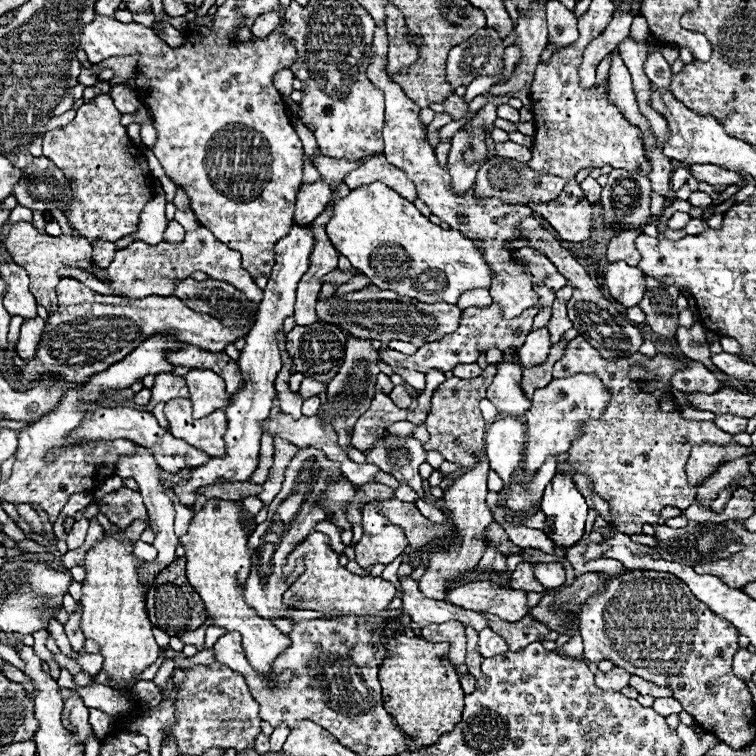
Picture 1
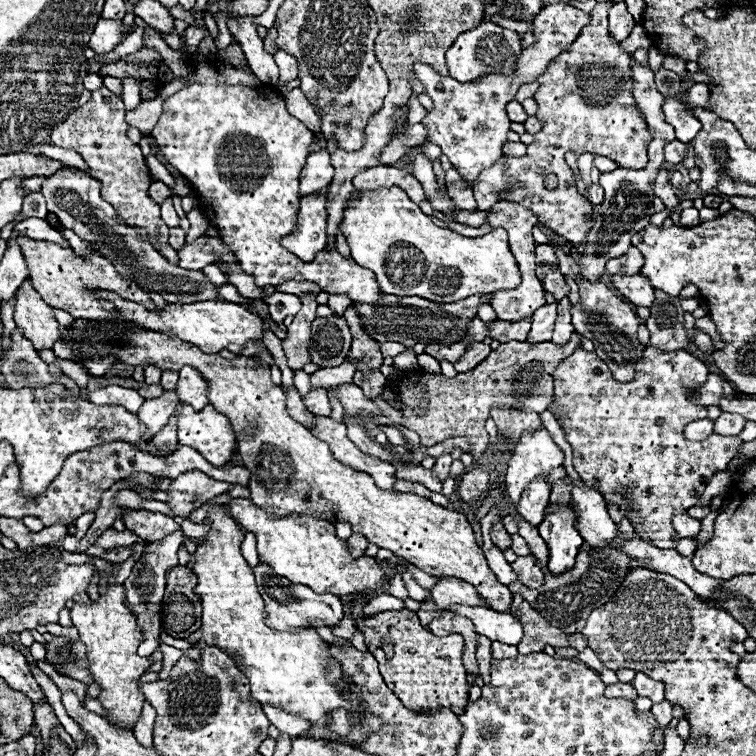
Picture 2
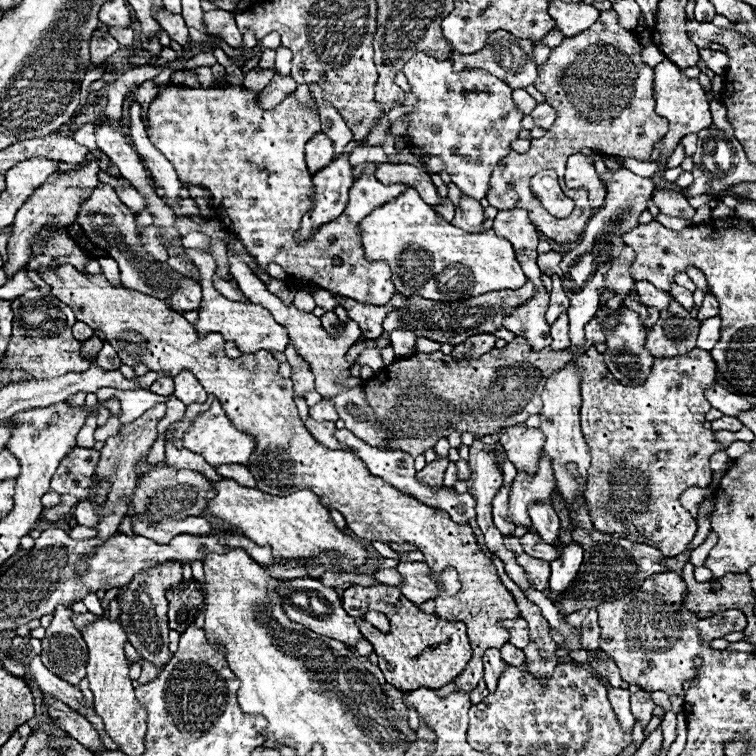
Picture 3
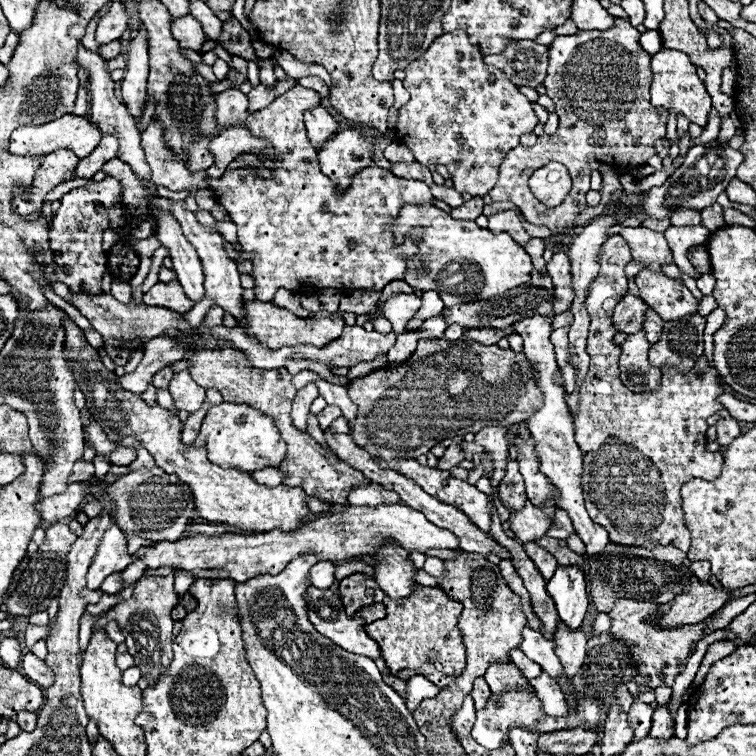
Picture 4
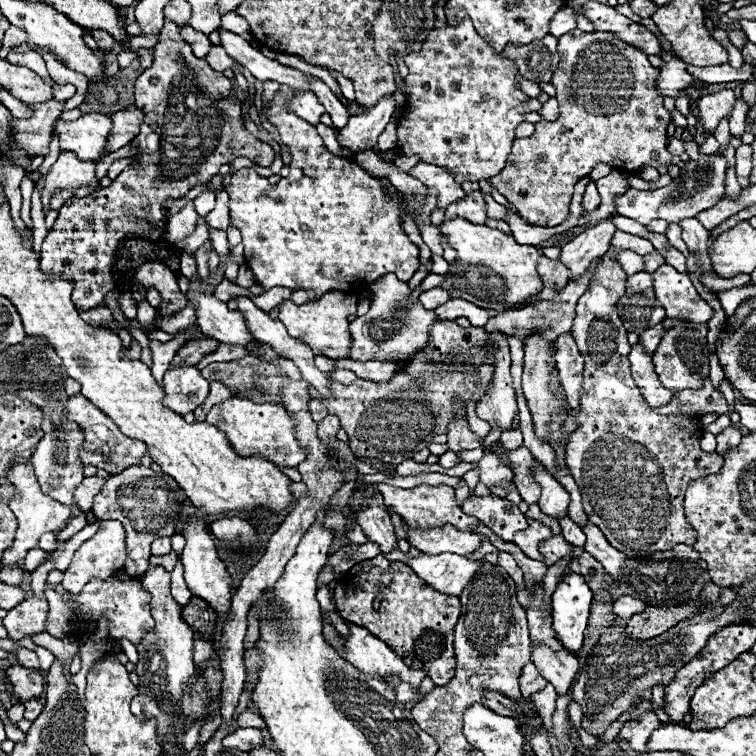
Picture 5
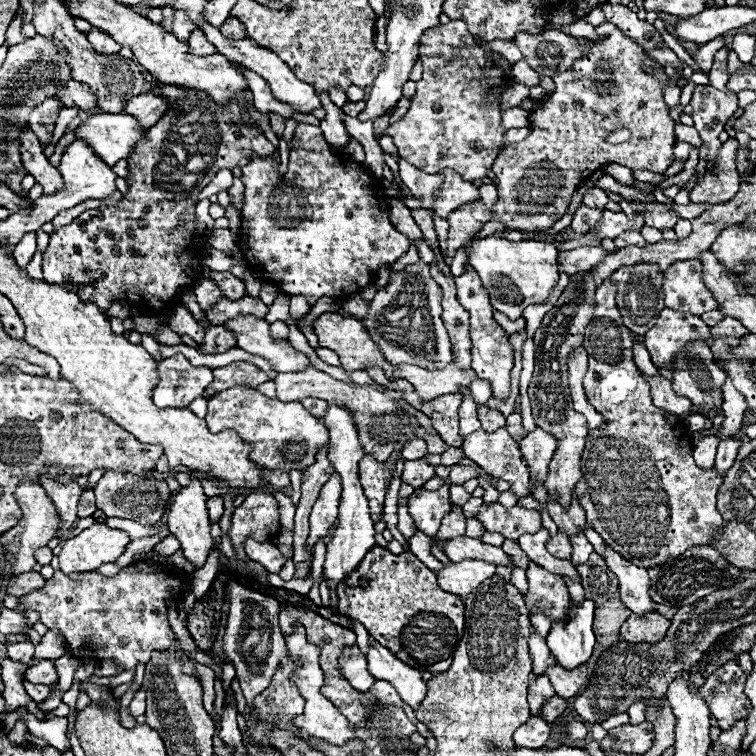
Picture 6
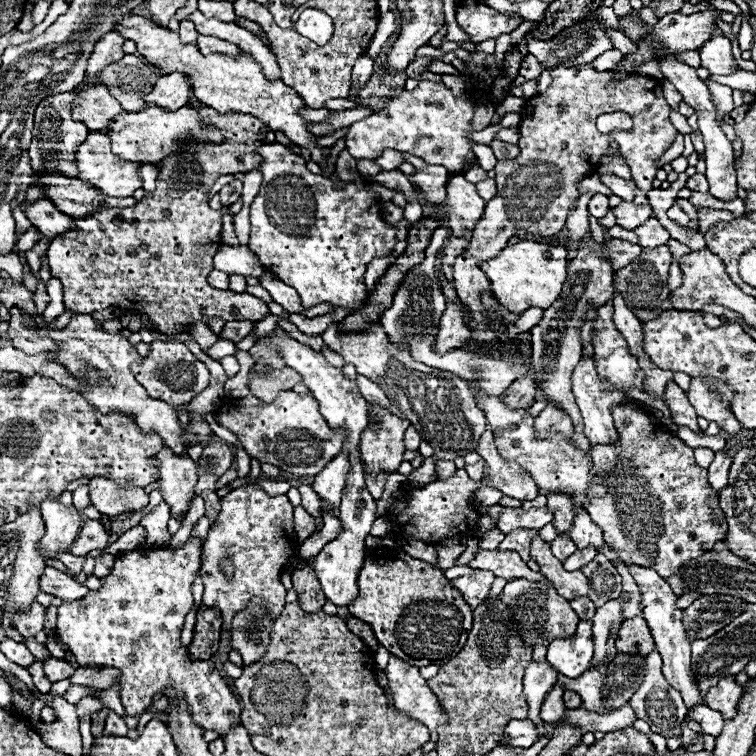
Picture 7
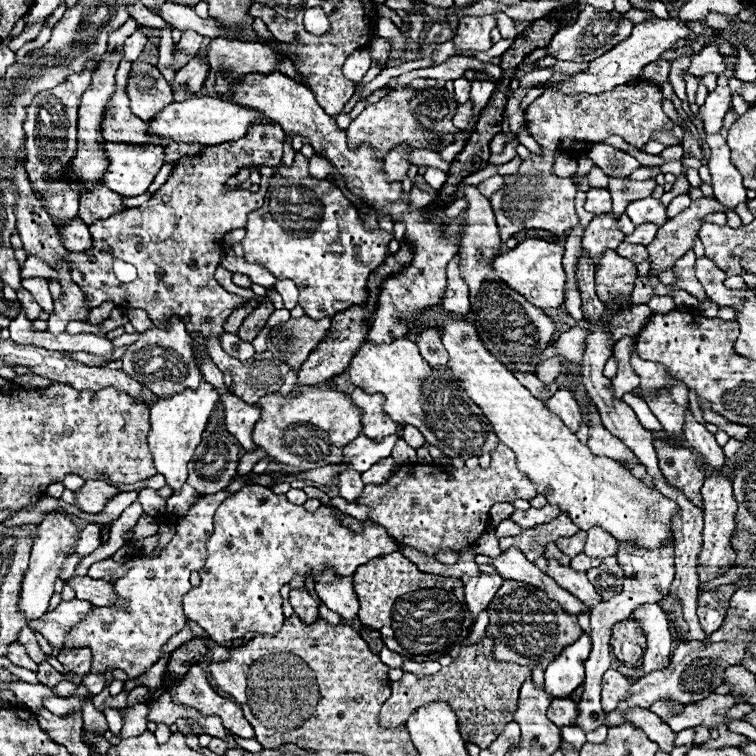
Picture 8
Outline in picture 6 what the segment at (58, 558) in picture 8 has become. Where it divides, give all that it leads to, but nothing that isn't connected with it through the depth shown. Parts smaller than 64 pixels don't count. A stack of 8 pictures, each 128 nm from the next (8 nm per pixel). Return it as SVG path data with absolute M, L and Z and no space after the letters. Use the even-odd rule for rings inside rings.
M44 474L40 476L40 484L58 508L58 514L62 518L58 538L64 538L68 534L70 526L76 522L76 506L78 506L78 498L80 498L82 490L76 480L58 482L58 480L48 480Z

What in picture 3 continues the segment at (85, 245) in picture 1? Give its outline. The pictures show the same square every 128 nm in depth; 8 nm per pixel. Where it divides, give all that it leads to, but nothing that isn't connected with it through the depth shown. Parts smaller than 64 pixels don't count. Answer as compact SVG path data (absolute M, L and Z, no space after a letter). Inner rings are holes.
M62 264L56 268L40 268L38 276L50 286L54 298L74 308L76 318L86 322L92 330L104 332L108 342L122 332L142 334L146 338L144 364L150 370L170 378L178 374L178 370L190 370L206 392L220 400L230 422L254 438L258 452L250 456L248 470L252 472L258 490L274 496L286 496L294 490L312 490L322 506L334 508L346 518L348 528L358 538L386 544L412 544L424 554L424 562L436 576L444 568L454 568L460 576L462 592L458 596L440 596L436 600L436 616L448 622L466 624L474 654L464 674L460 674L454 684L462 692L472 692L478 686L482 680L482 650L506 644L508 634L498 626L498 620L518 618L518 610L494 566L480 552L470 524L456 524L446 512L398 494L390 484L382 482L382 478L374 478L350 452L332 450L316 442L304 428L292 402L292 380L278 374L278 362L272 354L256 352L230 360L224 356L224 338L220 334L200 338L192 324L164 300L124 286L114 286L102 274L84 274L70 264Z

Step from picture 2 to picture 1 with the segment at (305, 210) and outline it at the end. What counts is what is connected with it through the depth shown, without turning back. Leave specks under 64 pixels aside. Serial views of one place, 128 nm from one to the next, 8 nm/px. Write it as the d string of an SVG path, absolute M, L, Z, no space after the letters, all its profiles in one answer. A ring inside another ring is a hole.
M292 226L290 232L274 246L276 266L268 278L268 286L264 288L264 298L260 302L258 322L246 336L246 348L240 352L238 366L242 370L242 388L234 394L232 404L224 410L228 428L224 434L226 440L226 454L222 458L210 458L206 466L198 466L190 472L190 478L174 486L176 498L180 504L184 504L188 510L192 510L196 502L196 494L204 486L222 484L222 482L246 482L256 470L258 464L258 450L260 450L260 436L262 430L258 422L266 420L270 416L272 400L276 396L274 392L274 378L278 370L282 368L280 356L282 350L278 346L278 330L282 328L282 322L286 316L294 314L294 300L296 300L296 286L300 278L306 274L306 266L310 266L310 254L312 254L312 228L298 228Z

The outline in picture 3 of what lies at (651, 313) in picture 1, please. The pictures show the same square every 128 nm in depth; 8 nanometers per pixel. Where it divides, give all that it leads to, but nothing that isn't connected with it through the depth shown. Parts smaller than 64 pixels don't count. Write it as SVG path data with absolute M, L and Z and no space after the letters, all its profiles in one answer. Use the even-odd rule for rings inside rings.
M670 302L666 310L660 312L660 318L648 328L646 348L656 358L680 356L696 348L700 322L692 318L678 302Z

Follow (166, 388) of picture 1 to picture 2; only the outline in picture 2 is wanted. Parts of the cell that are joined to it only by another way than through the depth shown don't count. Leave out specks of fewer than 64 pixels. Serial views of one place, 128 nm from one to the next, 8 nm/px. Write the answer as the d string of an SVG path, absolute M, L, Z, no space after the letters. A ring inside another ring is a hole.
M164 390L162 396L158 398L150 398L146 400L140 410L138 410L138 418L140 422L146 424L146 438L154 436L156 432L162 430L162 426L168 422L168 418L172 416L172 412L178 408L180 404L180 398L174 390Z

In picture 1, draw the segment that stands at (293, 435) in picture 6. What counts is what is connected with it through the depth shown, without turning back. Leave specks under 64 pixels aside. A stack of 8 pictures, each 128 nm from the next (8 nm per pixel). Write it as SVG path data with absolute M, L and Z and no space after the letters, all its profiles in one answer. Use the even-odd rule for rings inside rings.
M176 398L164 406L164 416L170 424L170 432L174 438L186 440L190 446L210 454L224 454L224 432L226 432L226 414L224 410L216 410L206 418L192 418L190 400Z

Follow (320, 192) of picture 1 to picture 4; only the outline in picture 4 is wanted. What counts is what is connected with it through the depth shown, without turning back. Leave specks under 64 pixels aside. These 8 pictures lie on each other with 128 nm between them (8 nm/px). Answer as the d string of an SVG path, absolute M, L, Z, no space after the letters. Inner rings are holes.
M318 106L310 112L304 114L304 122L306 122L306 130L308 130L308 138L312 142L312 146L322 152L326 142L338 132L338 122L332 118L332 114L324 108Z

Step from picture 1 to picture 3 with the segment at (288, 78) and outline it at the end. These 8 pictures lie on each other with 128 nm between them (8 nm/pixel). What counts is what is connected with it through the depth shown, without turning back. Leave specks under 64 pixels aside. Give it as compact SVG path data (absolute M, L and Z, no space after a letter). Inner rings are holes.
M280 46L276 50L276 70L278 70L278 74L288 76L290 74L290 68L292 68L292 52L288 48Z

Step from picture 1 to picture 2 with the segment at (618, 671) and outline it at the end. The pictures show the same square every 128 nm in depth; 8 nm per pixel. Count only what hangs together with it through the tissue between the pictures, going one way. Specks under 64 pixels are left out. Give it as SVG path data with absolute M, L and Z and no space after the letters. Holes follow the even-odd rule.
M616 682L606 686L606 696L608 698L626 698L626 700L636 700L638 694L630 682Z

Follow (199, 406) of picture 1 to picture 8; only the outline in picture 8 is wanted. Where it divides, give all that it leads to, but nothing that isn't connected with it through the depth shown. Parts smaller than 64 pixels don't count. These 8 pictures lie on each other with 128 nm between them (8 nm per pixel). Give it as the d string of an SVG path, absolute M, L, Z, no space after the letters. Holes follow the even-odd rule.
M176 318L170 320L170 330L154 326L152 330L140 334L138 342L134 342L122 358L122 370L142 386L150 388L158 398L170 398L182 390L196 390L202 382L202 374L192 354L192 338Z

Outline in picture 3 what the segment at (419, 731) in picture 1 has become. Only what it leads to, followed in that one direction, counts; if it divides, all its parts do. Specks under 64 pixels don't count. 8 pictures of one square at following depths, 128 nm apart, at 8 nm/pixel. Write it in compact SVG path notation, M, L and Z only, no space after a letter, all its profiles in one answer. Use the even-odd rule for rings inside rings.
M350 586L344 590L342 596L344 610L360 620L360 614L366 614L368 610L376 610L386 614L390 620L390 634L380 634L370 624L358 624L362 636L374 646L374 652L378 654L378 666L392 686L396 686L402 692L418 690L418 688L442 688L456 680L462 670L466 668L472 650L470 642L466 638L466 626L462 622L444 622L436 618L434 614L418 612L418 606L414 606L408 598L400 594L396 586Z

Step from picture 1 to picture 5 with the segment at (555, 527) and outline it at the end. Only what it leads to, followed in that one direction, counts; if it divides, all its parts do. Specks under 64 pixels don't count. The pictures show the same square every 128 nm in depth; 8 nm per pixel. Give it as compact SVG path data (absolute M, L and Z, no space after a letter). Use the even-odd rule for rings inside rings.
M568 572L558 580L552 596L552 620L562 646L572 654L582 648L590 602L592 592L580 574Z

